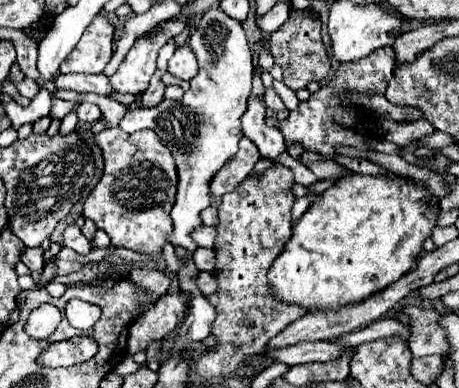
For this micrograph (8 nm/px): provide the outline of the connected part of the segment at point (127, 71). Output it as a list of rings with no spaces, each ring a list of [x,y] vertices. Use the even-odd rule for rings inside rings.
[[[184,19],[168,20],[168,23],[164,23],[164,27],[162,27],[162,31],[158,35],[140,37],[132,45],[132,49],[128,51],[124,61],[120,63],[118,71],[110,77],[110,85],[114,87],[114,91],[132,93],[132,95],[144,93],[148,83],[150,83],[150,77],[156,71],[158,49],[168,39],[182,33],[186,29],[186,23]]]

